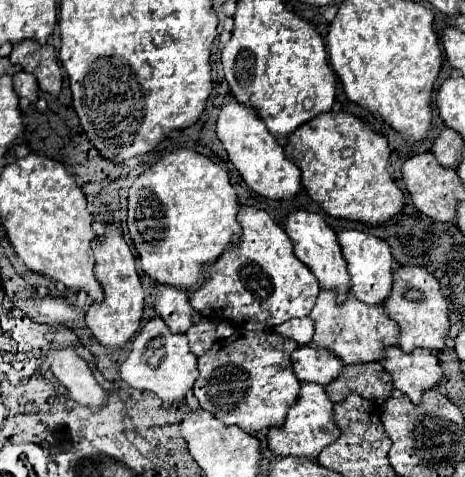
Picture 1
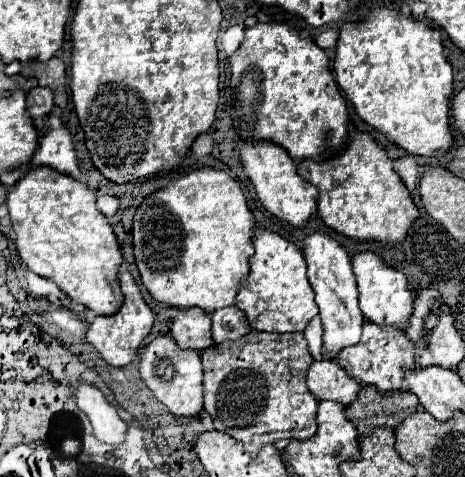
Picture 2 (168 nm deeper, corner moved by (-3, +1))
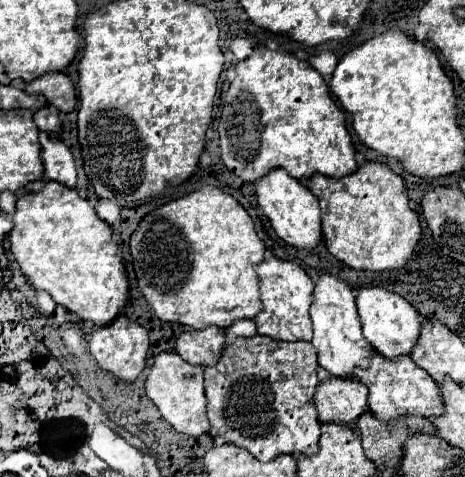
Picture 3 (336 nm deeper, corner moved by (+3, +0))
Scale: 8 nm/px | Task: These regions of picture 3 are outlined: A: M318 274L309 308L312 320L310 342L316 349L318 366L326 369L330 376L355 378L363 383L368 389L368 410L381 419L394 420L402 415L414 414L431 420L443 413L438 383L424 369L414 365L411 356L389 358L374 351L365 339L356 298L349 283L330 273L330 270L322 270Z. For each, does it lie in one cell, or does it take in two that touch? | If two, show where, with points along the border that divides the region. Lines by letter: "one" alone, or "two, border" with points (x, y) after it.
A: two, border (374, 351), (370, 355), (366, 367), (356, 366), (352, 370), (353, 377)

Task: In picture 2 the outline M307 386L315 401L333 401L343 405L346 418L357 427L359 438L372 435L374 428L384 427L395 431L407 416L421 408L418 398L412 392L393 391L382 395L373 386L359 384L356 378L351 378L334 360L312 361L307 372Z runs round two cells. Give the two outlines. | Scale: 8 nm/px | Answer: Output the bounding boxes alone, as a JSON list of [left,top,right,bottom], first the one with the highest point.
[[307,359,362,407],[345,385,420,438]]

